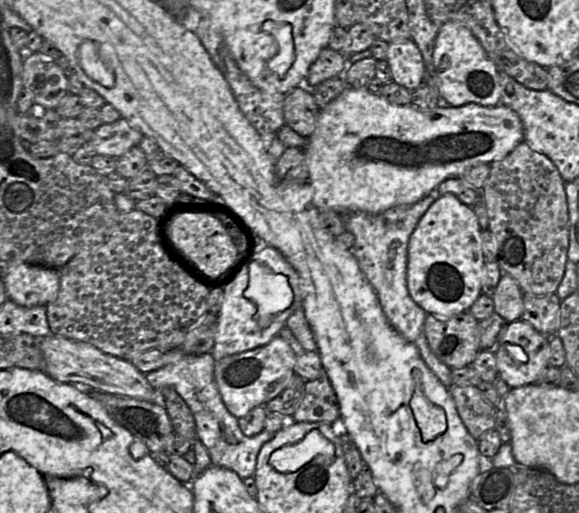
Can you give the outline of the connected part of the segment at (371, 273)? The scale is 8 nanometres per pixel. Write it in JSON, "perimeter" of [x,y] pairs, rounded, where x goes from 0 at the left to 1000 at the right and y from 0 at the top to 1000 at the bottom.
{"perimeter":[[[755,370],[717,398],[682,402],[655,417],[630,413],[591,415],[596,421],[598,450],[611,458],[613,472],[604,485],[632,544],[648,565],[656,596],[674,634],[724,682],[736,713],[758,743],[775,756],[779,717],[762,706],[744,684],[736,663],[732,628],[737,610],[708,579],[703,565],[703,489],[706,464],[741,402],[760,382]]]}

